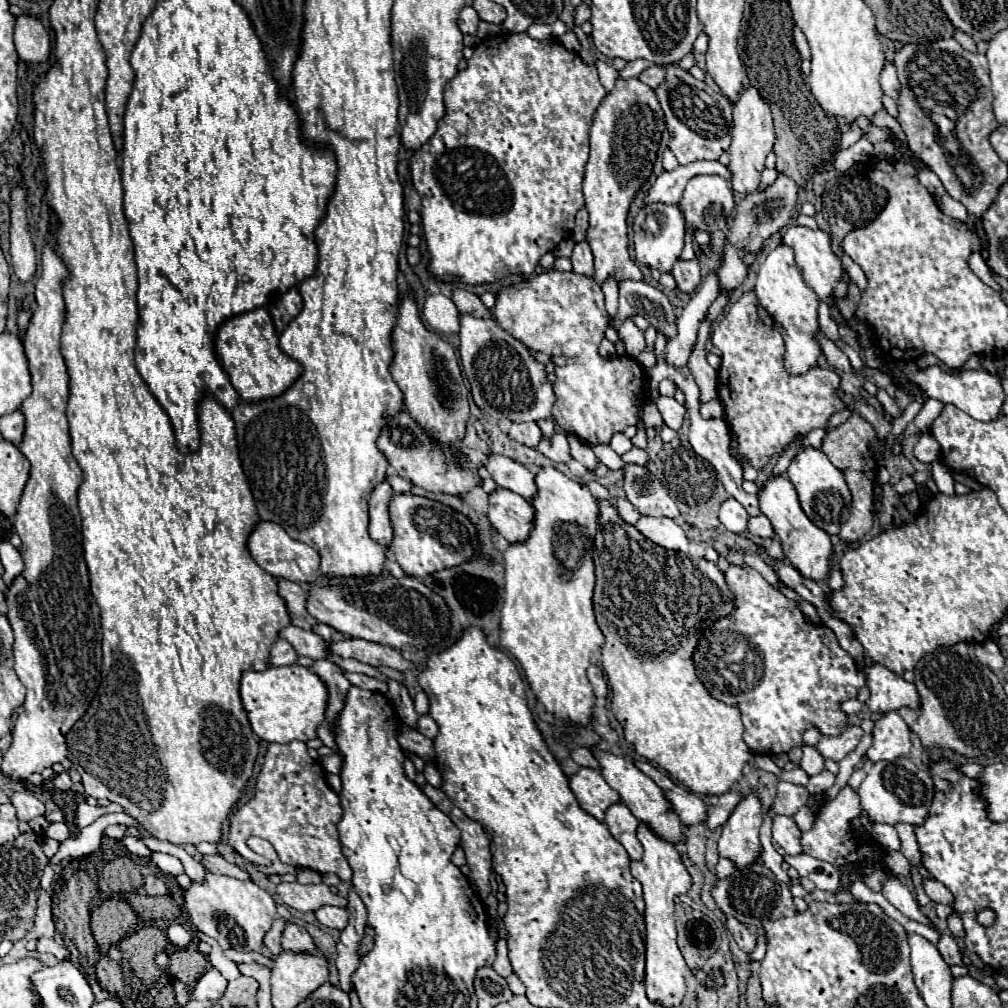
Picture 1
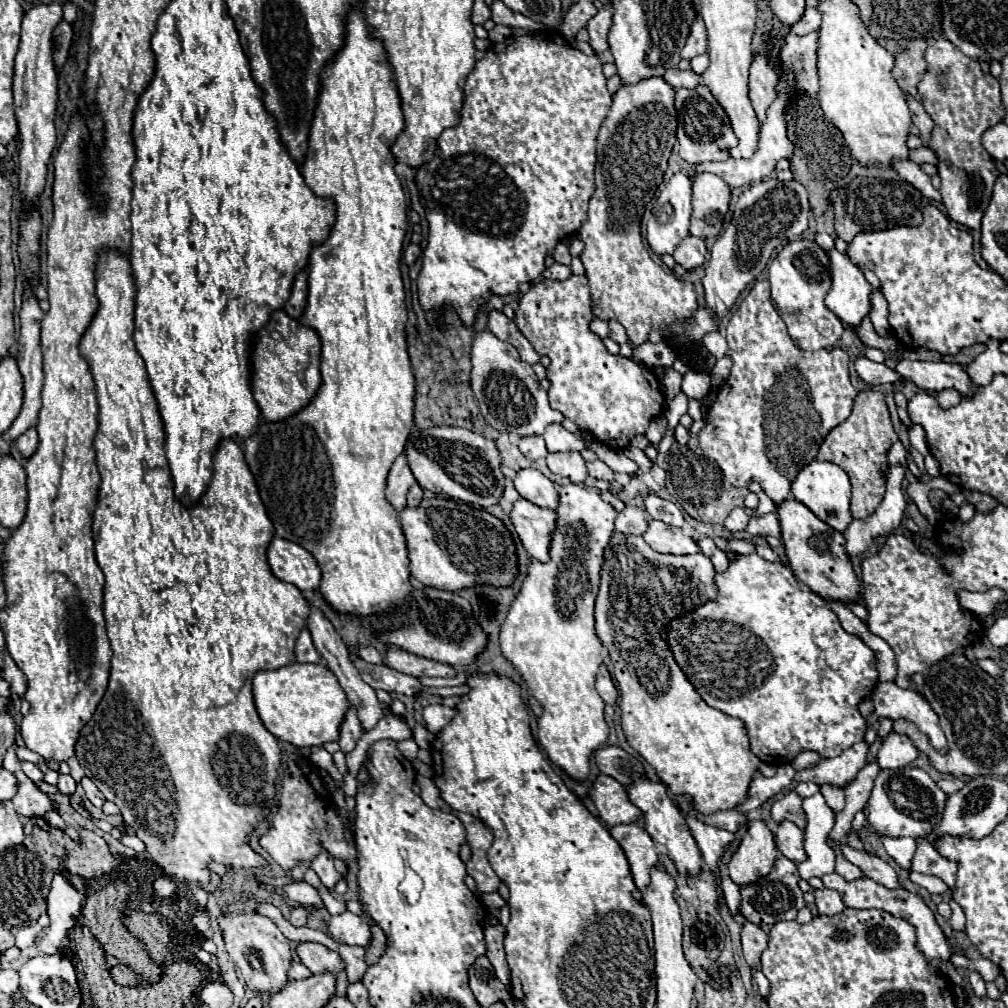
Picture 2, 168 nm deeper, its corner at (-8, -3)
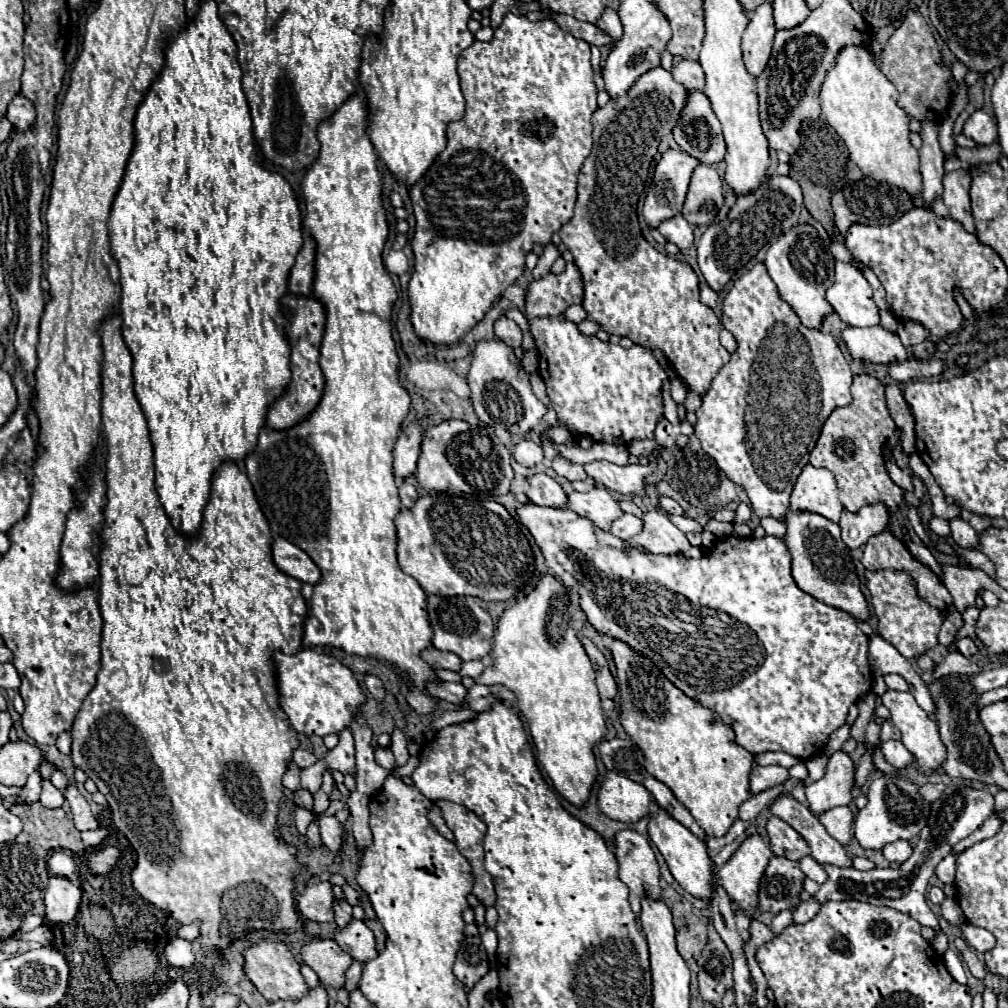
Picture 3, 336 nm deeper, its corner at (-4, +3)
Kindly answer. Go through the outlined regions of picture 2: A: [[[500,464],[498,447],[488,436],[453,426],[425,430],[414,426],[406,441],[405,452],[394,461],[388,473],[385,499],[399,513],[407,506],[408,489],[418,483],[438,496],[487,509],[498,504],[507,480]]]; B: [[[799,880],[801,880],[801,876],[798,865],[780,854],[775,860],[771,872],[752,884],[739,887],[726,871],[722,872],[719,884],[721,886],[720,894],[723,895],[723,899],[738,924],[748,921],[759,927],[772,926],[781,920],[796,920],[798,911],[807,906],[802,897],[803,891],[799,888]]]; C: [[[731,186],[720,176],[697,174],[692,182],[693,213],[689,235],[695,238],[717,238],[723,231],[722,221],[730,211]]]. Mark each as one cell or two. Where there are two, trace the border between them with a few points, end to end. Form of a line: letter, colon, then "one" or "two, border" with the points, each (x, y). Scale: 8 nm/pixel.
A: two, border (403, 453), (409, 468), (416, 482)
B: two, border (739, 887), (740, 903), (738, 912), (745, 920)
C: one

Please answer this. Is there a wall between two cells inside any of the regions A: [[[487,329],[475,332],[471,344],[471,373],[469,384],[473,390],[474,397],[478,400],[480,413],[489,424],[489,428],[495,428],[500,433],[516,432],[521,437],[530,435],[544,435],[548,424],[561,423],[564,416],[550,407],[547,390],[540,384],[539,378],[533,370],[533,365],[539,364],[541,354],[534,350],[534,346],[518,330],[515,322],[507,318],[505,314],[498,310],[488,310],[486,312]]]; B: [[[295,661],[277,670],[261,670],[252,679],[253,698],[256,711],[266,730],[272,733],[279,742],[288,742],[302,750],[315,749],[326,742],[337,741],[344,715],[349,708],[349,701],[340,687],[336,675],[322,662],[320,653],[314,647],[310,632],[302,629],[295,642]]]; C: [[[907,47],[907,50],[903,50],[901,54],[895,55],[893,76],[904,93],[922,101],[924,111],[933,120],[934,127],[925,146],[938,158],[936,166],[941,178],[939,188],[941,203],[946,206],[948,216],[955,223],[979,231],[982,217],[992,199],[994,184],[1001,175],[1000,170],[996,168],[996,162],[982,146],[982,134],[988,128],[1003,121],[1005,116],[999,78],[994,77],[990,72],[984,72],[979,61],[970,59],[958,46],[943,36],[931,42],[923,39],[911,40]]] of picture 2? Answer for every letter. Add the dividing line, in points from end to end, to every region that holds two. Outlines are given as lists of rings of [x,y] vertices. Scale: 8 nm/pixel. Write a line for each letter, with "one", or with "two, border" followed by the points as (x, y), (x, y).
A: two, border (486, 329), (500, 339), (506, 340), (526, 362), (532, 365)
B: two, border (294, 661), (302, 663), (321, 662)
C: two, border (929, 42), (923, 52), (926, 69), (916, 86), (921, 100)

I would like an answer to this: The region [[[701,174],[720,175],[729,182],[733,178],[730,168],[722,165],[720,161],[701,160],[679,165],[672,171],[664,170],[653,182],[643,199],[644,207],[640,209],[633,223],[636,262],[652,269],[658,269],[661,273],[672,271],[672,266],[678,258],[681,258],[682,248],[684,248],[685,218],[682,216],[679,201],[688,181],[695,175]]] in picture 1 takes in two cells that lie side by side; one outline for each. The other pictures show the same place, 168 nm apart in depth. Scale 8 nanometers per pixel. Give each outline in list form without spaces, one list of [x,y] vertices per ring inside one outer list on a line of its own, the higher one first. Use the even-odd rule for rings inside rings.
[[[701,160],[679,165],[672,171],[663,171],[653,182],[646,197],[643,199],[645,205],[656,202],[667,205],[679,204],[684,188],[688,181],[695,175],[712,174],[720,175],[729,182],[733,178],[730,168],[722,165],[718,160]]]
[[[656,202],[643,206],[633,223],[635,261],[658,269],[661,273],[671,272],[676,260],[681,258],[684,248],[685,218],[682,216],[680,205]]]

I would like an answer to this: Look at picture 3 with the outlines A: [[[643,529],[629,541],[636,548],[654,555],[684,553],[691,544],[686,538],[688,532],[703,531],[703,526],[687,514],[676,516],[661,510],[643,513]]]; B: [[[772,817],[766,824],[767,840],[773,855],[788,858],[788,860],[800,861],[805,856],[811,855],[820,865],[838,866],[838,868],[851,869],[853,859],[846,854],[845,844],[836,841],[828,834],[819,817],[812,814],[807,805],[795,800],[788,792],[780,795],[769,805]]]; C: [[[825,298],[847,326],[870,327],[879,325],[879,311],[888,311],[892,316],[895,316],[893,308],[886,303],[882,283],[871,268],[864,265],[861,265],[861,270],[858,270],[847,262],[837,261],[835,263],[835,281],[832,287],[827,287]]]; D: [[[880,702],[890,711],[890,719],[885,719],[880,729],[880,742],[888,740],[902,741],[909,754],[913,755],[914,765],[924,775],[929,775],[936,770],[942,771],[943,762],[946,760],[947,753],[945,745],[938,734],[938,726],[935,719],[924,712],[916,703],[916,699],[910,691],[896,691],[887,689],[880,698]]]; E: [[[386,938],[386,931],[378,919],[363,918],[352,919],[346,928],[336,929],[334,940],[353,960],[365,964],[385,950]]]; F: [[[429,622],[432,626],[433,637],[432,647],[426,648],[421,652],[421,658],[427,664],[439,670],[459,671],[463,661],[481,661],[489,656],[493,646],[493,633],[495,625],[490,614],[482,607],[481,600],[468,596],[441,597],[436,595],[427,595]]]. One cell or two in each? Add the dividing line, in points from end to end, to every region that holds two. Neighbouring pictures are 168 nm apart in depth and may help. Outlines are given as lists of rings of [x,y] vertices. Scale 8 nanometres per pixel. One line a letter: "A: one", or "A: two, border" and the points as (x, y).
A: two, border (667, 513), (667, 517), (685, 533)
B: two, border (772, 815), (783, 819), (805, 841), (811, 854)
C: two, border (861, 270), (863, 277), (871, 288), (872, 299), (879, 310)
D: two, border (888, 719), (900, 732), (901, 740)
E: two, border (363, 920), (363, 923), (374, 936), (375, 948), (378, 952)
F: two, border (432, 645), (438, 649), (453, 651), (463, 660)

